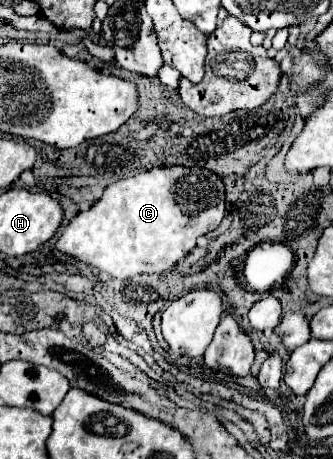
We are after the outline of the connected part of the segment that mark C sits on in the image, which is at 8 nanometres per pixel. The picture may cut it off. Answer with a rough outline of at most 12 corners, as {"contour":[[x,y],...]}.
{"contour":[[205,168],[105,188],[57,250],[115,278],[167,272],[225,216]]}

